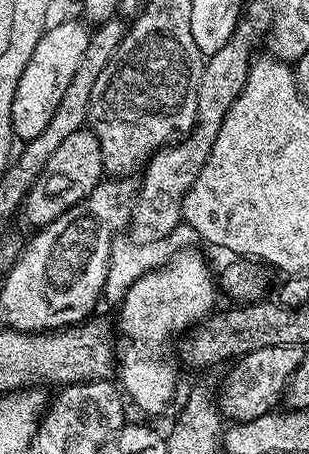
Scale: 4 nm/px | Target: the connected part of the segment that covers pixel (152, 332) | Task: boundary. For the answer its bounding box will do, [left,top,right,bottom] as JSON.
[117,249,217,414]

